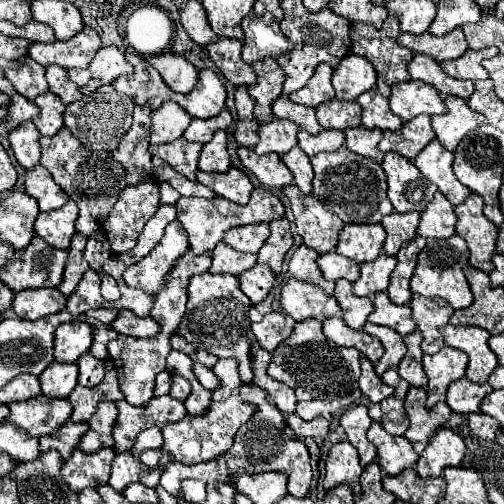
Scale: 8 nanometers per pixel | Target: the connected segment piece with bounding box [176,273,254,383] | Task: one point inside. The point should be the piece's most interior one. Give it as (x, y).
(216, 318)

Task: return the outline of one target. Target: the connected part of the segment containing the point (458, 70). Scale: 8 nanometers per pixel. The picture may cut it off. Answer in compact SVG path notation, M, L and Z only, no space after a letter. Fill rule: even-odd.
M488 47L488 49L468 49L462 57L452 59L452 61L444 61L440 63L440 67L456 79L470 79L470 81L478 81L478 79L488 79L486 69L482 67L482 61L488 57L494 57L498 53L498 47Z

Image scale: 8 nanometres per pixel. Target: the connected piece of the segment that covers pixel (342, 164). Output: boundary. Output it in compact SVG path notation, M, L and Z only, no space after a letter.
M342 147L334 153L318 153L312 157L312 167L316 197L326 203L344 223L380 223L384 215L394 211L386 197L386 175L376 161Z

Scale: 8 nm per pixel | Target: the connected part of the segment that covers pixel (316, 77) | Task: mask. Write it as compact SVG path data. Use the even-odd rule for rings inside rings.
M318 65L312 79L300 89L300 91L294 91L290 93L290 101L298 103L298 105L308 105L308 107L318 107L322 105L324 101L330 101L334 99L334 87L330 83L332 79L332 73L334 69L328 67L328 65Z

